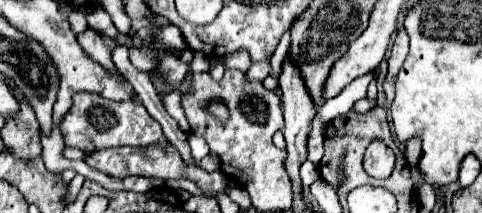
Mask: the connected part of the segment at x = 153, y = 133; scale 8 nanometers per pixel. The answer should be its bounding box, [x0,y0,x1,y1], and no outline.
[59,92,169,152]

